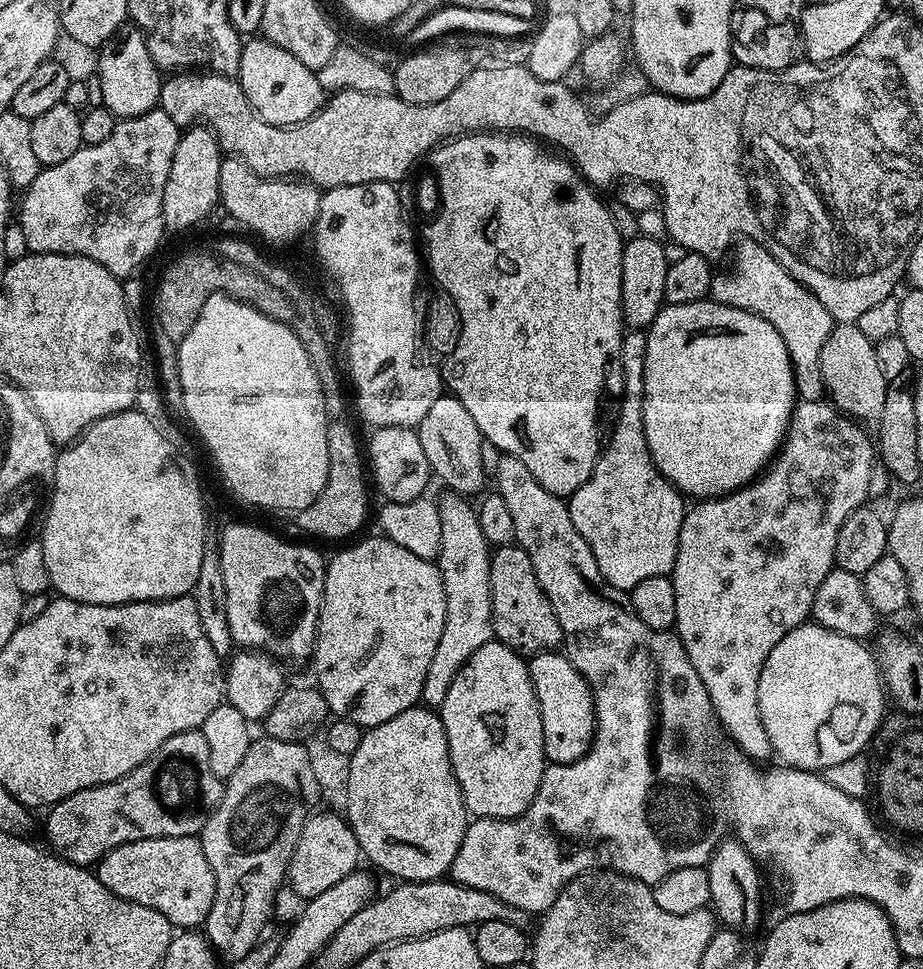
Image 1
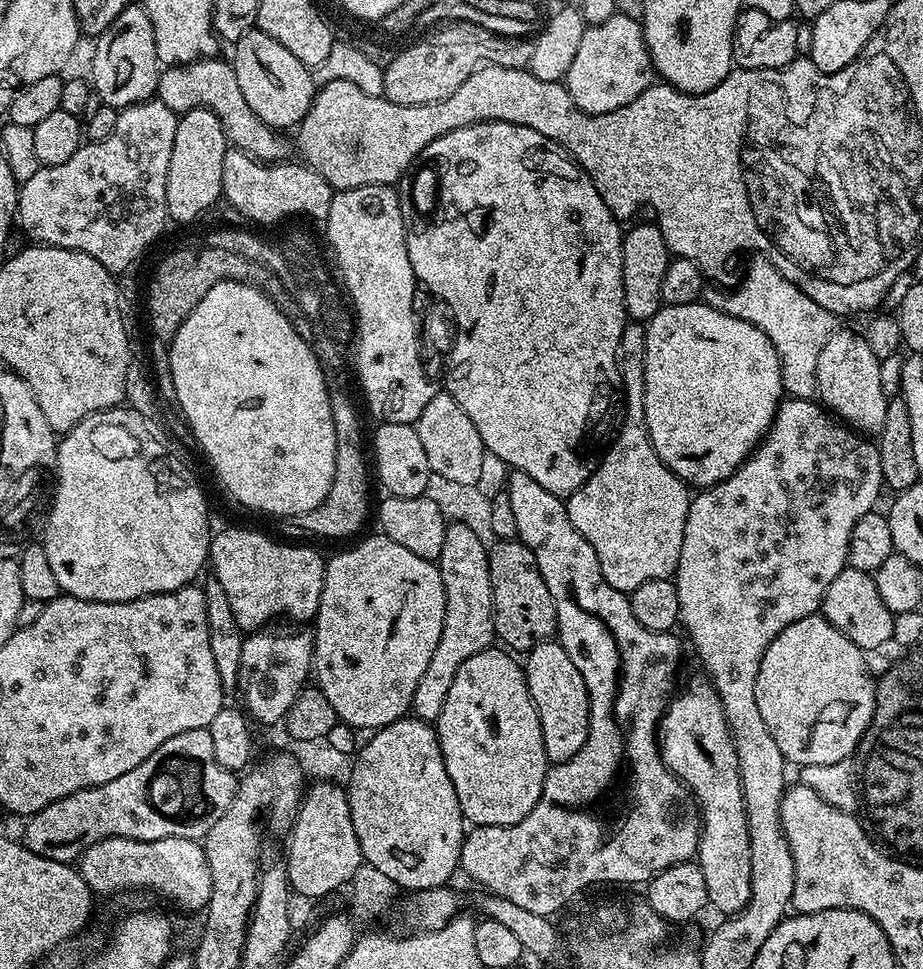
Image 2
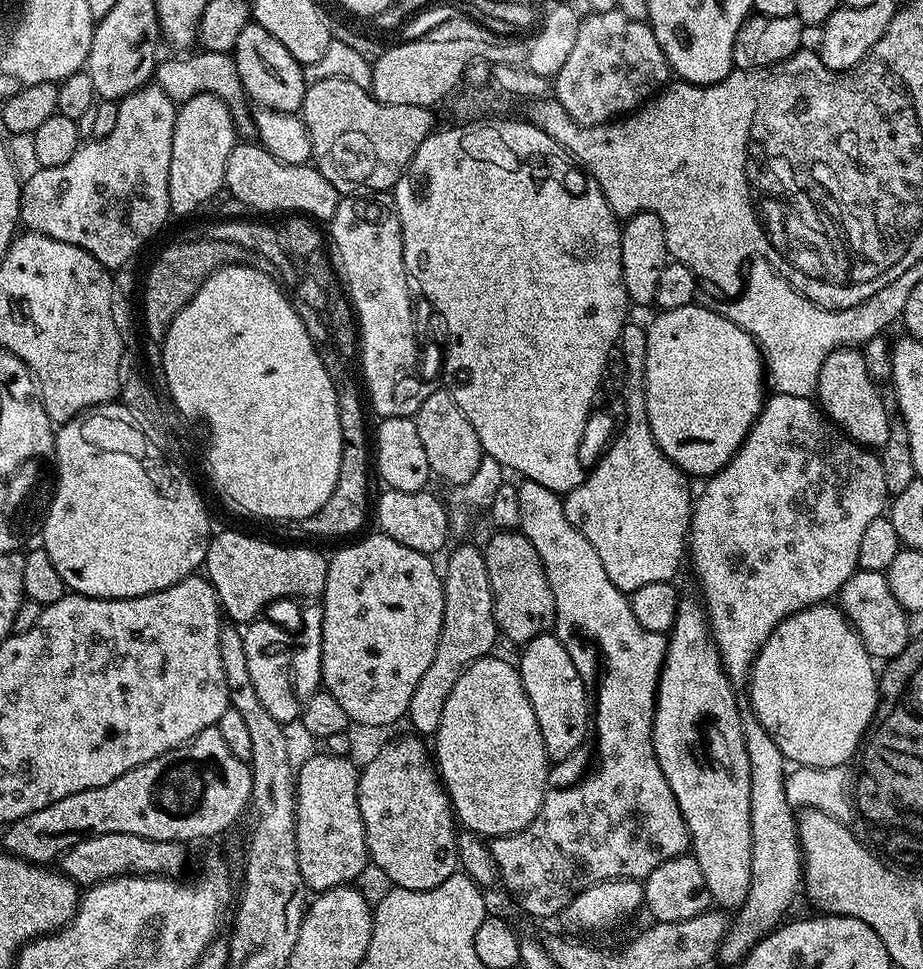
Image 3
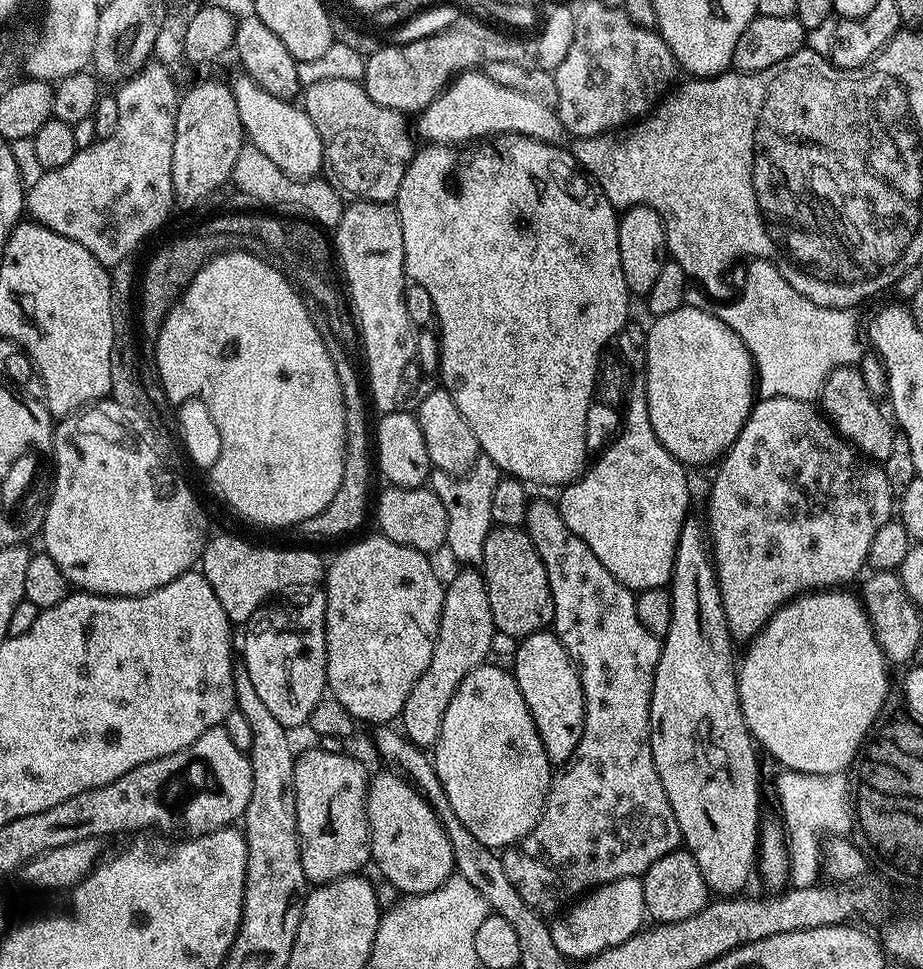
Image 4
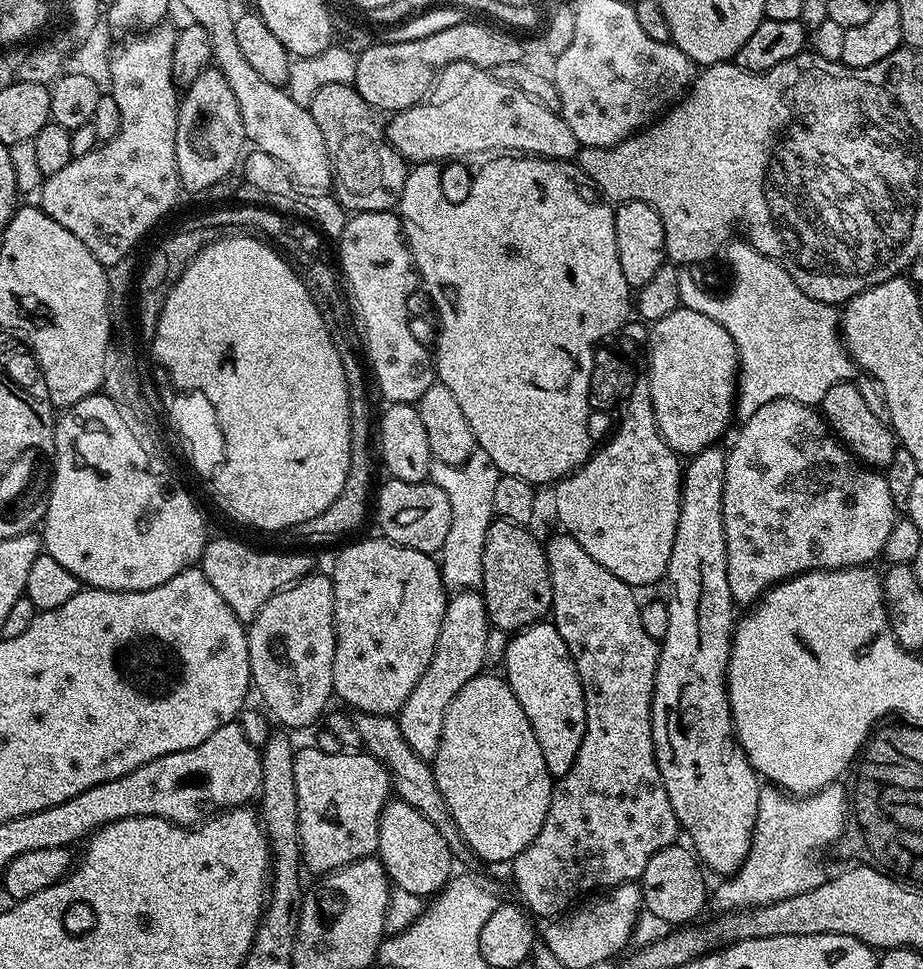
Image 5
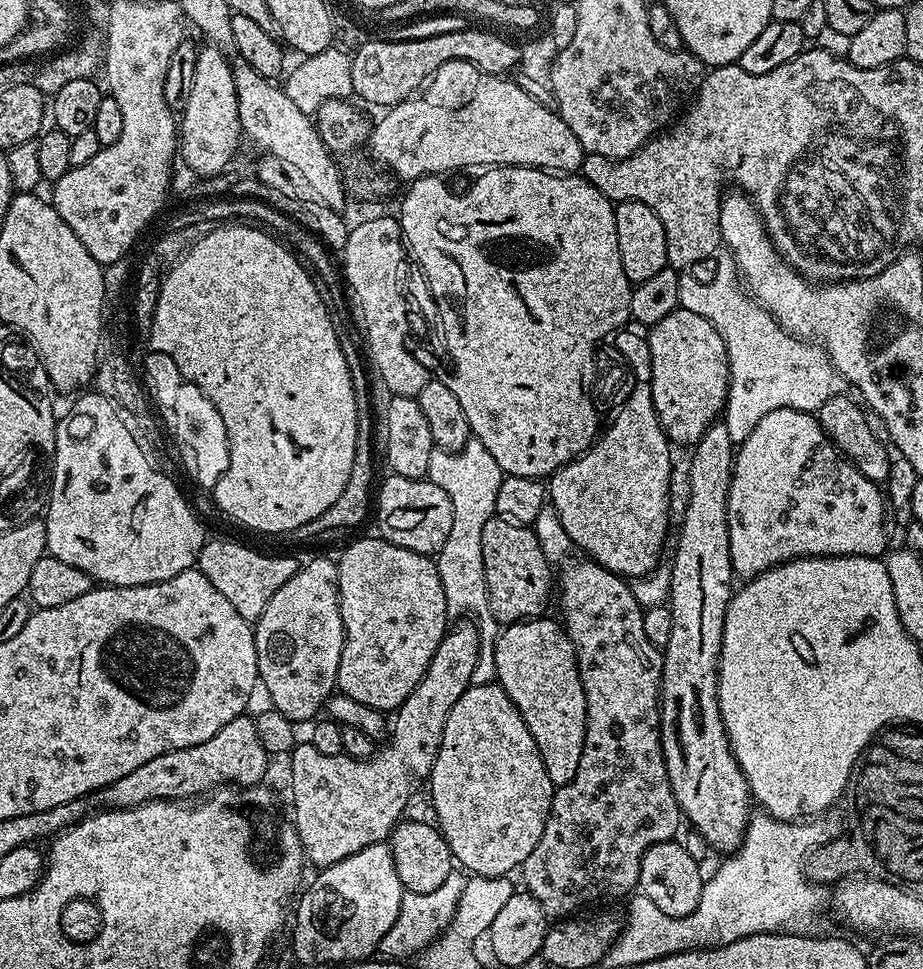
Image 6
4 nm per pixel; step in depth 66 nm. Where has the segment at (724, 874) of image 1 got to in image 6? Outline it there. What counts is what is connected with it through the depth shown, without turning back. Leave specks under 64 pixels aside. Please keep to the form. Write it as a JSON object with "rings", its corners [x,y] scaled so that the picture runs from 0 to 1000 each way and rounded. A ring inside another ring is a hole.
{"rings":[[[782,433],[770,438],[761,453],[751,461],[745,481],[745,514],[732,561],[732,572],[726,581],[727,609],[724,626],[730,638],[723,667],[717,671],[718,687],[715,701],[715,765],[722,786],[722,799],[730,815],[732,831],[740,845],[754,853],[754,859],[780,881],[792,881],[806,868],[806,858],[817,838],[817,827],[810,808],[800,791],[789,765],[778,729],[778,691],[785,634],[795,610],[795,591],[791,580],[789,545],[789,508],[793,496],[795,456]]]}

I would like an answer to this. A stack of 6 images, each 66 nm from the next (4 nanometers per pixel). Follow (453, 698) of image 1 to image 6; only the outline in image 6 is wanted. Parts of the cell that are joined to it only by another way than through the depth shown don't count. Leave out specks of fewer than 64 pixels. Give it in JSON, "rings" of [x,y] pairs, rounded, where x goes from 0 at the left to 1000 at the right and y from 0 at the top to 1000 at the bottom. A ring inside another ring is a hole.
{"rings":[[[541,704],[512,706],[501,716],[501,720],[496,720],[496,724],[492,724],[492,733],[488,733],[488,741],[483,741],[483,749],[479,753],[479,770],[468,792],[466,808],[468,808],[468,834],[472,837],[470,846],[477,860],[481,862],[482,869],[488,873],[493,891],[499,897],[518,904],[550,904],[558,896],[560,899],[568,893],[570,885],[574,885],[574,877],[579,877],[579,873],[583,873],[583,865],[587,865],[587,857],[592,852],[592,844],[596,840],[596,832],[603,814],[603,810],[596,807],[596,799],[592,799],[587,778],[583,778],[583,770],[579,762],[566,737],[561,737],[561,729],[557,729],[553,716],[548,716],[548,712]]]}

